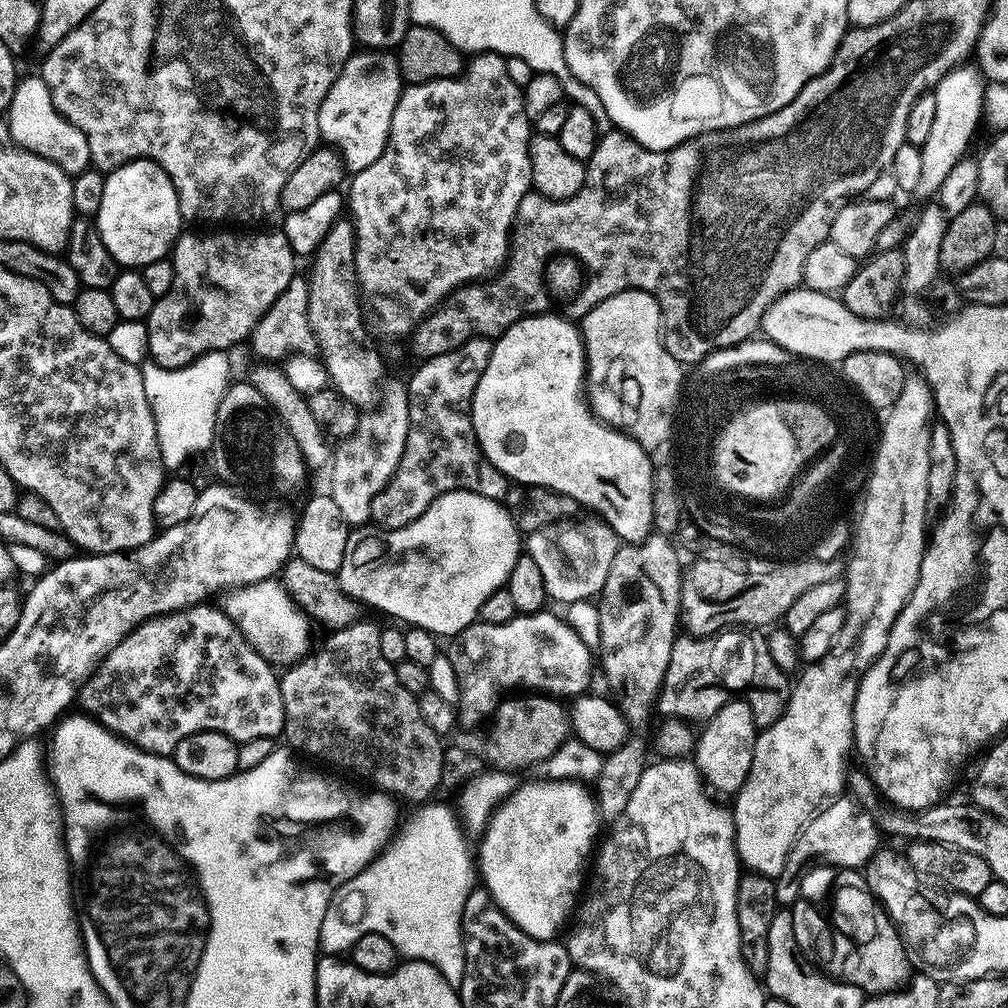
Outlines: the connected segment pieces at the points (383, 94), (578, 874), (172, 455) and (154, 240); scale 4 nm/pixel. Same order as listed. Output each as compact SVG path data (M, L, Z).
M360 50L349 56L342 66L342 74L338 74L326 98L322 98L318 130L321 141L336 150L349 173L366 170L370 162L378 162L384 153L390 134L390 118L394 118L394 106L398 106L398 98L405 87L400 61L391 51Z
M547 778L548 780L532 780L529 784L521 783L507 799L492 812L488 826L484 830L483 835L478 841L478 876L482 879L483 887L487 888L488 893L492 895L492 900L506 915L520 927L526 934L530 934L530 938L538 938L539 940L554 940L561 934L560 927L569 919L570 913L577 907L578 897L581 895L582 889L586 884L586 865L589 863L590 857L594 852L594 845L597 843L596 831L602 827L600 813L596 810L596 797L591 791L588 792L583 783L578 780L561 780L559 778Z
M227 351L207 352L181 368L163 368L148 362L143 365L146 398L154 414L154 426L158 430L158 450L165 469L180 468L195 452L207 453L216 433L216 411L224 389L230 382L228 374L232 370L232 360Z
M132 160L129 164L113 168L105 175L104 181L106 190L102 194L102 206L98 206L94 217L94 227L99 232L102 242L106 242L106 250L110 250L112 259L117 265L128 270L139 270L150 262L165 259L182 231L178 194L166 170L162 170L162 166L158 166L152 160Z

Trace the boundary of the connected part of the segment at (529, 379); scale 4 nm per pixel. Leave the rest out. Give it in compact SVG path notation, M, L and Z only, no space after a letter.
M541 314L539 316L523 316L514 322L501 336L495 337L490 354L490 362L486 362L486 370L482 370L482 378L478 378L478 386L474 390L472 399L472 425L478 446L482 454L498 471L513 485L530 488L545 488L563 496L574 498L577 505L589 508L589 513L598 514L599 519L605 520L621 541L626 544L642 543L654 532L652 519L654 518L654 502L652 501L652 474L654 463L650 457L649 449L642 447L638 441L630 439L619 428L612 428L609 424L601 422L588 405L586 395L586 361L584 359L584 338L580 335L579 327L563 314Z

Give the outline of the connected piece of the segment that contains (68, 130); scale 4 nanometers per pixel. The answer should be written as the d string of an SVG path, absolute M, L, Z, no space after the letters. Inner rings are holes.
M32 74L19 81L14 90L14 98L10 102L6 113L6 123L12 141L19 148L30 150L38 154L38 158L46 158L46 162L54 162L67 176L77 176L87 170L92 164L90 158L90 142L86 142L86 134L74 126L54 106L54 100L50 98L50 86L38 74Z

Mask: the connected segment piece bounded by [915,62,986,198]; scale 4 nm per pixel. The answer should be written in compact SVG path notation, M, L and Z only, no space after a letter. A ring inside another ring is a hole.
M965 62L959 68L952 68L937 82L934 122L931 123L930 134L924 144L919 145L922 154L922 175L918 178L915 195L932 198L937 195L946 182L946 174L954 170L959 160L969 155L968 146L976 132L976 123L982 120L984 108L984 89L986 77L975 63Z

